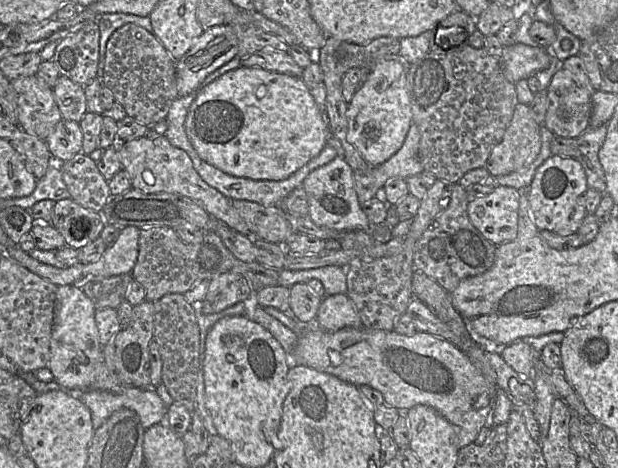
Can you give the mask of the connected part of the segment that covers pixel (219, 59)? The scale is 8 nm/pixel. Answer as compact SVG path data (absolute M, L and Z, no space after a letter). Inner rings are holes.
M216 25L199 36L186 54L176 61L179 97L196 90L205 78L231 61L238 53L238 39L229 25Z

